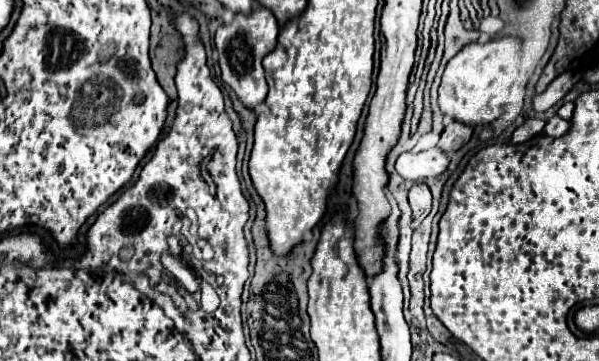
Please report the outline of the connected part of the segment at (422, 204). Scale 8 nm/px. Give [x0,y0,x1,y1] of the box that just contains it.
[408,183,432,223]

